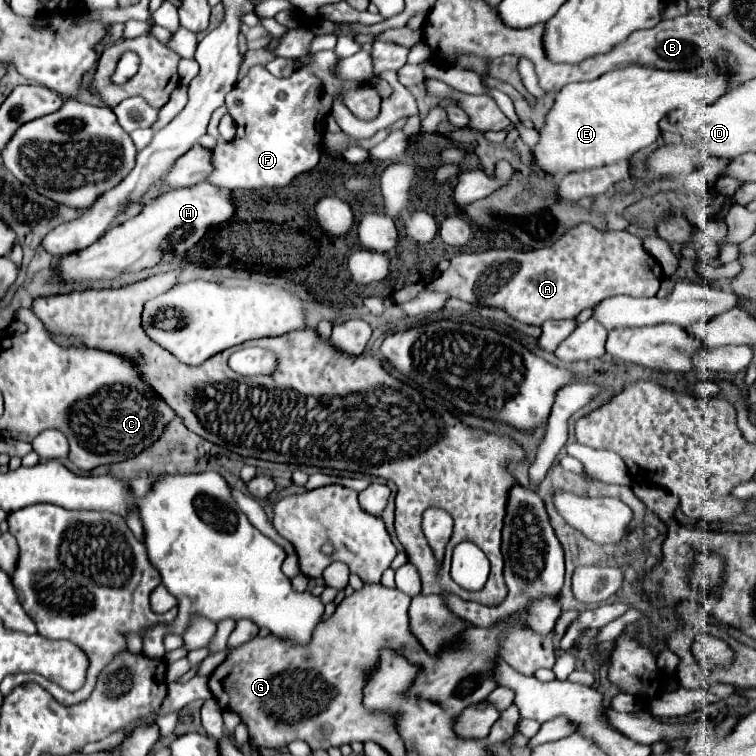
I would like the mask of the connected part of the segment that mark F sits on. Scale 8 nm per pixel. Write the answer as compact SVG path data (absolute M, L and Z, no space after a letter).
M332 50L318 52L312 58L314 62L310 66L296 70L288 78L276 78L264 66L254 66L236 82L226 96L226 108L238 130L232 142L212 148L212 174L206 178L208 184L224 190L284 188L298 174L312 170L321 156L315 147L322 140L320 122L329 114L336 94L344 94L344 104L360 120L372 120L380 114L380 96L372 84L350 84L334 78L332 68L338 58Z

